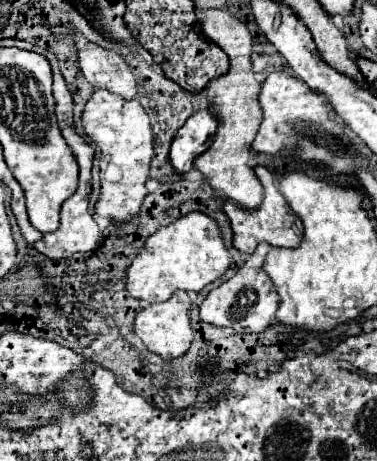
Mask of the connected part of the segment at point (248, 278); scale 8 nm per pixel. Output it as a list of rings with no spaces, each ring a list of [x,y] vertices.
[[[260,243],[256,251],[244,261],[244,265],[236,271],[234,277],[224,281],[222,285],[214,287],[204,303],[200,305],[200,319],[210,323],[210,325],[220,325],[220,327],[232,327],[238,333],[262,333],[272,321],[274,313],[278,309],[278,293],[270,281],[270,277],[264,273],[262,263],[264,257],[268,255],[270,245]]]

